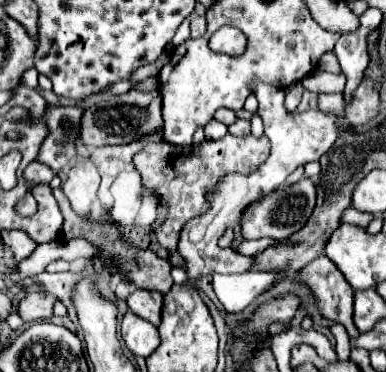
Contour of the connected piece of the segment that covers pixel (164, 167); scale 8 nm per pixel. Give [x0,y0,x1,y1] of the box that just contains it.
[133,134,269,254]

